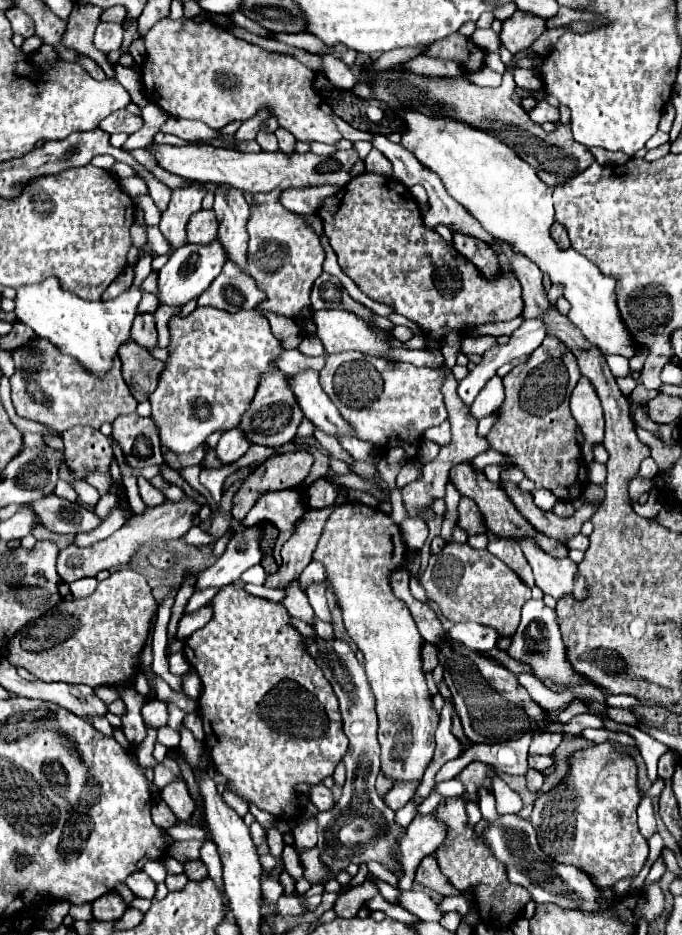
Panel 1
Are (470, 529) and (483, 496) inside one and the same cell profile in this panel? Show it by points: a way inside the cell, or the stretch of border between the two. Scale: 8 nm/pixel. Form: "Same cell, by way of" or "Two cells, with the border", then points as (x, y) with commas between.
Two cells, with the border (463, 497), (471, 498), (476, 502), (485, 518), (485, 528), (488, 534)

